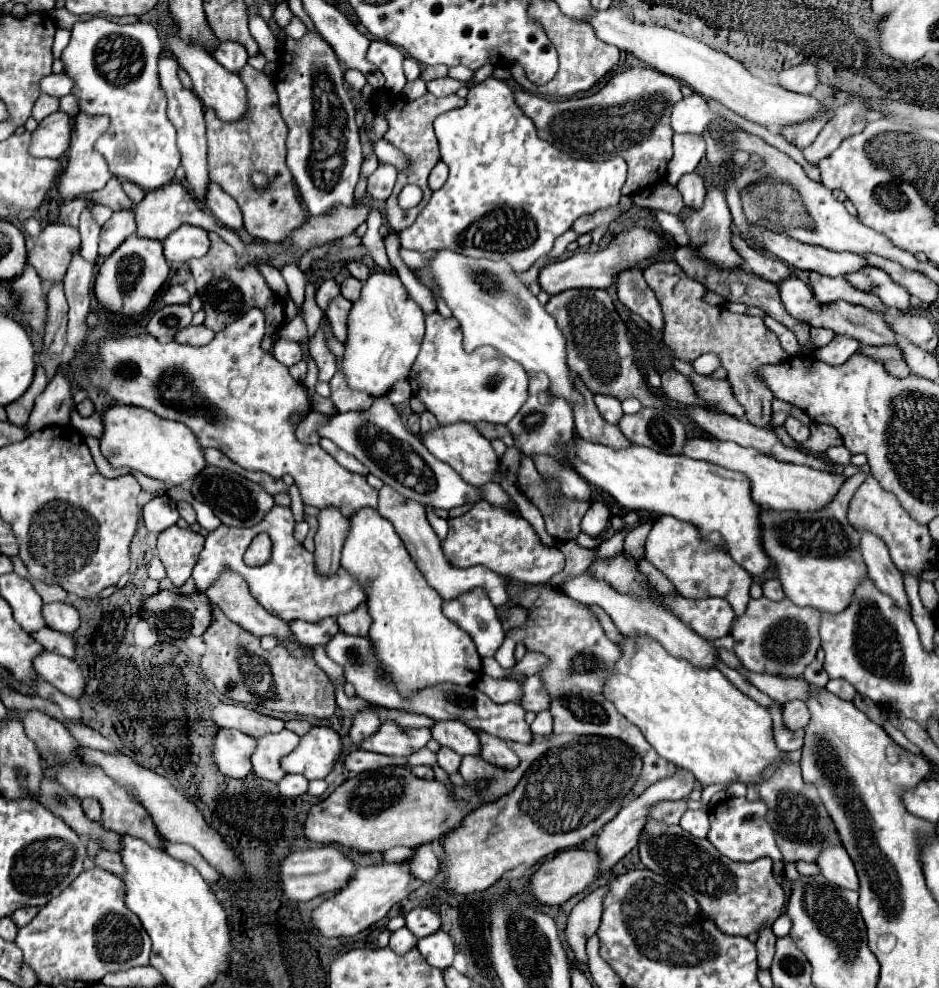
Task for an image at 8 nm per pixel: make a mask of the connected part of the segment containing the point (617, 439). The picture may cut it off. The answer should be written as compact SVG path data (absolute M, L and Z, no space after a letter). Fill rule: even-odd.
M577 379L579 391L585 395L585 405L583 407L573 407L575 413L575 431L579 433L581 439L591 441L591 443L601 443L613 449L623 449L629 447L631 441L621 433L617 425L609 425L597 411L593 403L593 393L583 385L581 379Z

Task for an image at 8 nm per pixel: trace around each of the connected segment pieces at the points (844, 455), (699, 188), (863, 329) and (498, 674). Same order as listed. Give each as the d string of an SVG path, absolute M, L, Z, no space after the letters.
M839 445L839 447L831 447L831 449L827 449L825 453L827 453L827 457L829 457L835 465L849 465L851 453L849 453L843 445Z
M697 173L683 175L677 183L677 189L683 195L683 201L687 207L699 209L703 205L707 189L705 189L705 179L701 175L697 175Z
M791 277L791 279L785 279L783 283L779 283L779 293L781 293L781 299L785 303L785 309L791 317L795 317L797 321L803 321L811 327L825 327L825 329L831 329L835 331L835 335L847 335L847 337L853 337L857 339L861 345L895 345L897 343L897 333L889 327L889 323L883 319L883 315L879 311L871 311L863 305L853 305L853 303L847 303L847 301L835 301L831 305L821 305L813 291L797 277Z
M483 659L483 673L493 679L509 679L513 677L513 669L503 669L495 659Z

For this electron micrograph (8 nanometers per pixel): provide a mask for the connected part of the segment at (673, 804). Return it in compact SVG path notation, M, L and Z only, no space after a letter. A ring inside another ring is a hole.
M681 799L681 801L661 801L649 813L653 819L659 819L669 825L677 825L685 811L687 811L687 803Z

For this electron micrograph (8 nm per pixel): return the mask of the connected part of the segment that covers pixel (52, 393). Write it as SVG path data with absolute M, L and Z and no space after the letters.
M57 373L47 389L35 401L29 417L29 433L49 425L69 425L71 413L75 411L75 401L71 395L71 381L65 373Z

